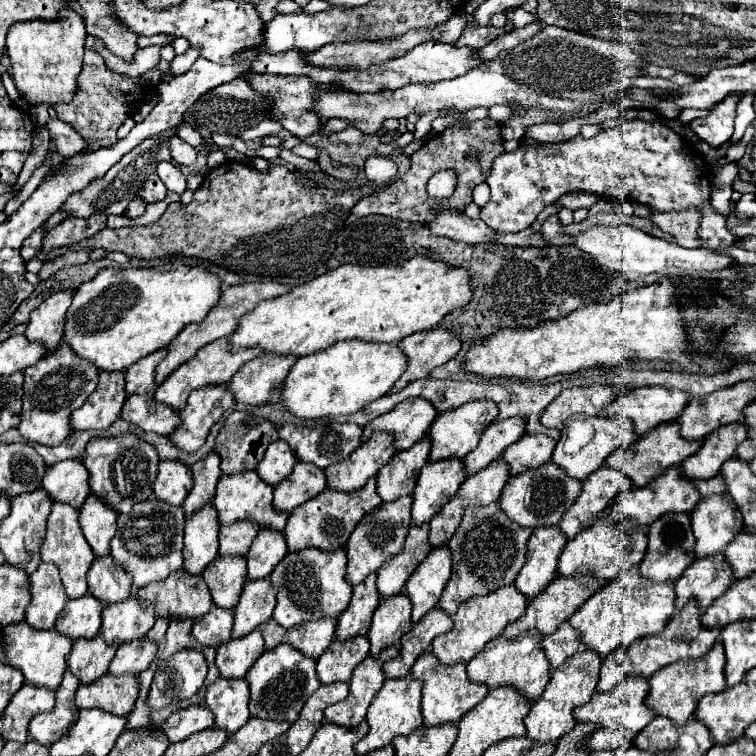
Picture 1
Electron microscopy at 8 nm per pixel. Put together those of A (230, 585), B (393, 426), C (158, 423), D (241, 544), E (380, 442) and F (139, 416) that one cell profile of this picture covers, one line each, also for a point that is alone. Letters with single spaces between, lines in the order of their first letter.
A
B
C F
D
E

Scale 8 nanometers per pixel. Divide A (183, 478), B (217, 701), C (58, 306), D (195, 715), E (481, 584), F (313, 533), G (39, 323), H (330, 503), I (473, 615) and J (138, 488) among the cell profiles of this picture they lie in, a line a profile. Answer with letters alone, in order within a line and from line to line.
A
B
C G
D
E
F H
I
J

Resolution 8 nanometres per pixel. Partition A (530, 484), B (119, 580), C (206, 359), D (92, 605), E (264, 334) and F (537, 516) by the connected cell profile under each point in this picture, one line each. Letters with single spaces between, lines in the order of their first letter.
A F
B
C
D
E

